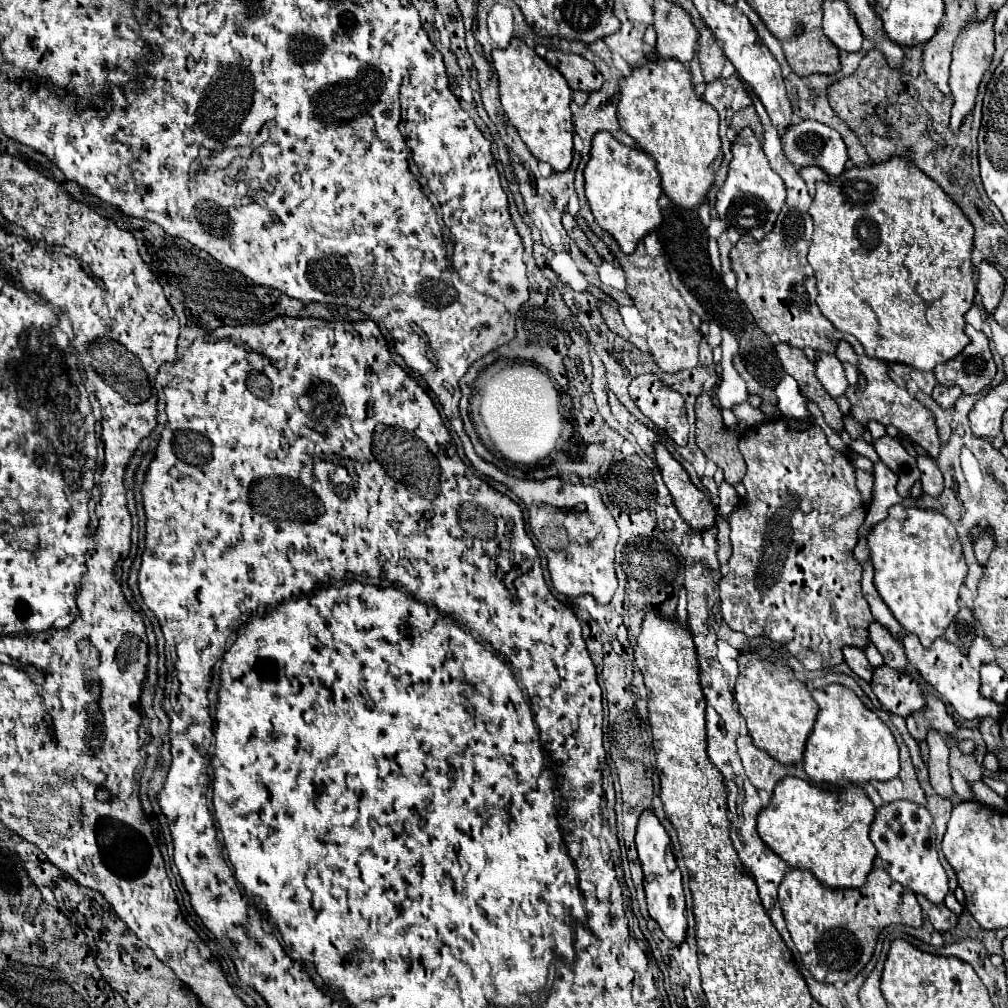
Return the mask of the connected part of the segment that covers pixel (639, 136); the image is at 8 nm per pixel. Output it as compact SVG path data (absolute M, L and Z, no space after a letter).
M677 59L643 61L633 67L629 77L621 77L619 83L621 101L617 105L617 119L621 129L629 133L641 145L641 149L655 159L657 171L663 181L663 191L671 197L671 201L683 209L697 209L705 201L707 191L713 185L715 173L719 171L719 165L723 161L717 111L695 93L691 71Z

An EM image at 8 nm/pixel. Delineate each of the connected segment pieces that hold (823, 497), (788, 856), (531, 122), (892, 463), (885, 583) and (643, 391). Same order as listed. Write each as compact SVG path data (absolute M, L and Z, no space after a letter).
M779 417L775 421L767 421L763 425L751 427L749 431L745 431L739 439L739 449L741 455L747 463L747 473L743 477L743 485L747 489L747 497L741 501L741 507L737 507L731 515L729 515L729 525L731 525L731 545L733 545L733 555L729 559L729 573L721 579L719 583L719 593L721 593L721 615L723 621L733 629L733 631L741 631L745 633L749 639L753 637L769 637L775 643L783 643L783 647L803 663L805 669L829 669L835 667L839 663L843 663L843 653L841 649L847 645L865 649L871 639L869 639L869 625L875 621L869 605L861 593L861 563L853 557L853 549L859 541L859 527L865 521L865 505L863 499L855 487L855 473L853 473L853 465L849 461L849 457L845 457L843 453L835 451L829 447L825 433L821 431L819 425L815 423L805 423L805 421L795 421L795 419L787 419L787 417Z
M785 777L777 783L771 803L757 815L757 831L783 861L797 869L809 869L825 887L863 887L877 855L869 839L873 819L875 807L859 785L825 789Z
M513 39L507 49L495 49L493 61L499 75L503 109L529 151L539 161L549 163L553 171L567 171L573 159L573 119L569 109L573 91L565 83L565 77L521 43L521 39Z
M883 435L881 439L875 441L875 449L879 459L899 475L899 485L897 491L899 495L907 497L909 489L915 481L919 481L919 469L917 469L917 461L913 455L907 453L907 449L901 445L899 439L893 439L889 435Z
M893 505L889 517L869 533L875 587L905 633L915 633L929 647L959 613L959 587L967 575L967 563L955 527L933 509Z
M641 375L629 385L631 399L657 427L661 427L677 445L687 445L689 421L685 399L667 387L657 375Z

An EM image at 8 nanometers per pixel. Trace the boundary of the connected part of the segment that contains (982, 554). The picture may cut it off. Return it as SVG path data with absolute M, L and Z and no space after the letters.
M981 535L979 539L975 539L975 555L977 555L977 561L981 565L985 565L989 559L989 553L995 549L995 539L991 535Z

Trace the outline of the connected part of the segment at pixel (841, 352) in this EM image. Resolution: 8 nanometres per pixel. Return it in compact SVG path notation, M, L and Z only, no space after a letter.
M841 341L841 343L839 343L839 347L837 347L837 357L839 357L841 361L857 363L857 355L855 355L855 351L853 351L853 349L851 349L851 345L849 345L849 343L845 343L845 341Z

